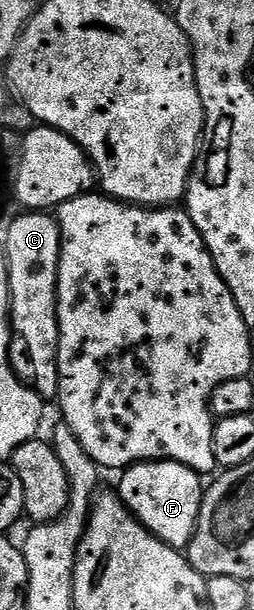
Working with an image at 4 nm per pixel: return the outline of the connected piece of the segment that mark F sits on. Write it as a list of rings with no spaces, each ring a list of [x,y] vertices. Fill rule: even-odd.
[[[180,462],[135,463],[120,475],[117,494],[131,514],[165,544],[184,550],[195,532],[205,485],[202,476]]]

